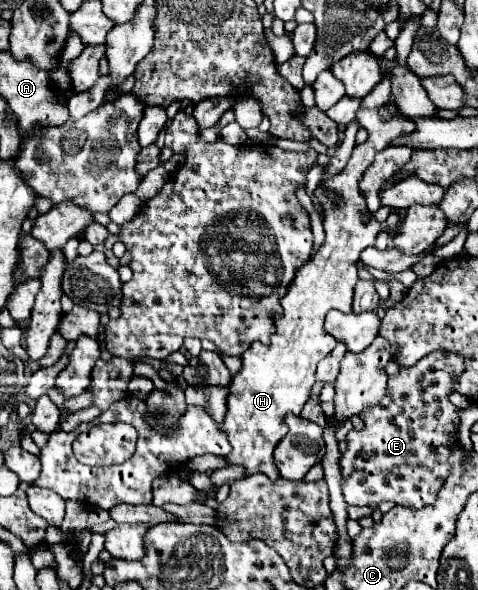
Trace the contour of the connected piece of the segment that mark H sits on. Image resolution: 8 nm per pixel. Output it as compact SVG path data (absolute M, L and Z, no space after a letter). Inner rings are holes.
M360 110L356 118L358 124L366 128L368 140L354 148L350 162L340 174L328 178L324 186L316 188L316 196L326 212L324 218L326 242L316 252L316 256L310 258L298 270L294 284L288 288L288 294L282 298L284 314L276 316L278 330L272 334L270 344L254 342L242 354L242 368L230 380L228 386L228 412L222 424L222 432L228 436L232 444L232 452L224 460L226 464L242 466L246 476L252 476L256 472L266 474L270 480L276 480L280 476L272 452L280 442L280 436L286 436L288 432L284 418L288 412L300 416L300 410L310 398L310 390L316 382L316 374L314 374L316 364L322 358L326 358L336 346L336 340L332 340L332 336L324 332L324 316L330 310L352 312L352 294L358 282L356 260L360 252L370 244L374 244L380 230L394 232L400 222L396 214L390 214L388 220L382 224L376 222L376 218L372 218L368 224L362 224L362 216L368 214L368 210L358 190L358 182L362 180L364 170L374 162L376 152L390 146L390 142L400 134L412 132L416 124L400 112L384 122L378 116L378 110ZM324 190L334 190L340 196L340 202L330 204L324 196Z

